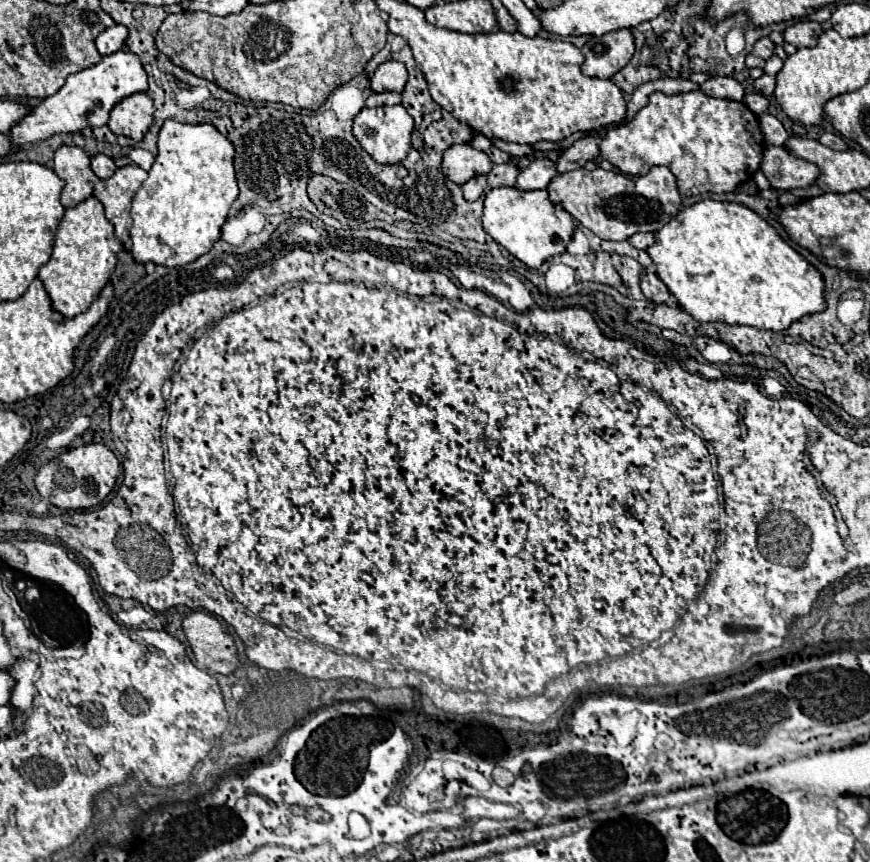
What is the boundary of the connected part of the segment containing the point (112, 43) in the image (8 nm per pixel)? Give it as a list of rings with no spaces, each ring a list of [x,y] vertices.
[[[114,25],[96,37],[96,47],[100,55],[110,55],[124,47],[126,37],[128,37],[128,29],[124,25]]]

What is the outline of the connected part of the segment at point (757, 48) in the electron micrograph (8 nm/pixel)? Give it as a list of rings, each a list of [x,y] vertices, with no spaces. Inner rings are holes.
[[[760,37],[752,47],[752,55],[762,57],[762,59],[770,59],[772,51],[774,51],[774,43],[768,37]]]

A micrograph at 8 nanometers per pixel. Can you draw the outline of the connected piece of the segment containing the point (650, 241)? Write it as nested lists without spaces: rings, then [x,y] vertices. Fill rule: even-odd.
[[[636,233],[630,237],[630,243],[636,247],[636,249],[648,249],[656,243],[656,235],[654,233]]]

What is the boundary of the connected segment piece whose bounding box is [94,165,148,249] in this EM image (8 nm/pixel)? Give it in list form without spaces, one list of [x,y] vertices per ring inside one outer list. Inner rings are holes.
[[[126,165],[126,167],[120,167],[112,177],[102,179],[94,185],[94,197],[102,201],[106,209],[106,219],[114,223],[116,237],[120,239],[124,249],[130,247],[132,199],[146,177],[148,177],[148,171],[144,171],[142,167]]]

